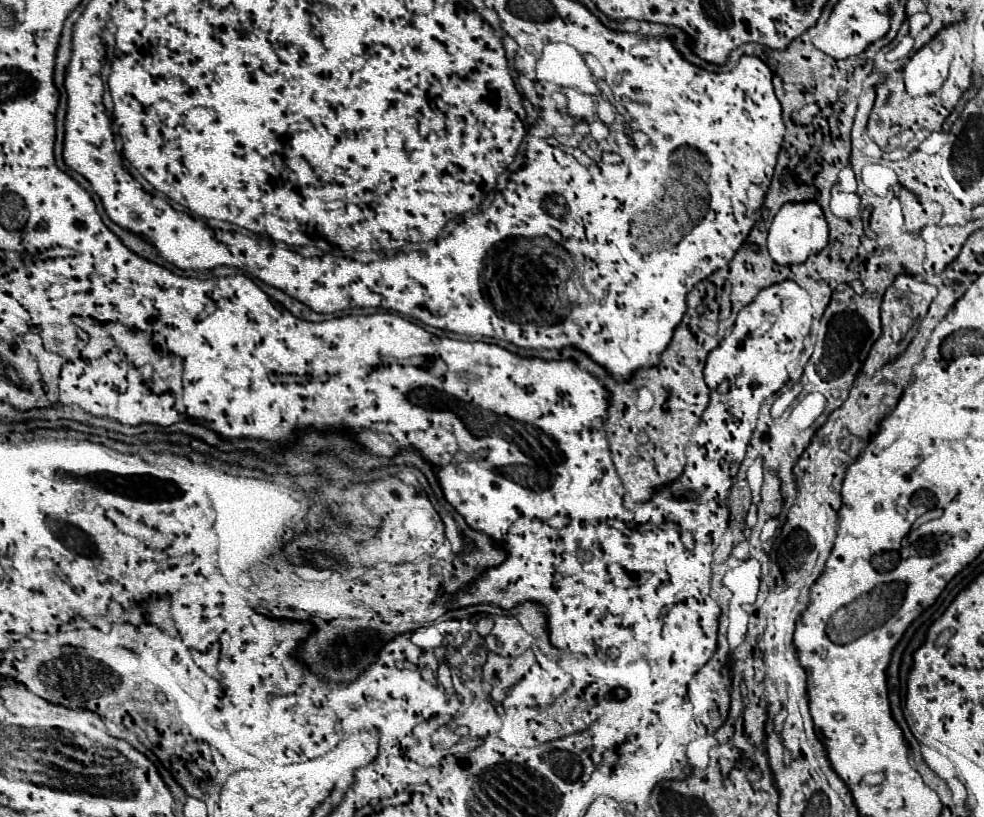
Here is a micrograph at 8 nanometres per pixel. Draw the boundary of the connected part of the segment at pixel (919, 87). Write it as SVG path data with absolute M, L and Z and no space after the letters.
M946 26L926 46L916 50L904 66L904 84L910 96L936 92L948 78L954 46L960 42L958 26Z

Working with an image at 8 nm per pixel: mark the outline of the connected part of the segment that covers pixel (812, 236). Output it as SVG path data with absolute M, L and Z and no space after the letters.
M788 202L772 220L768 230L767 248L776 264L800 264L818 254L828 244L828 222L818 202Z

